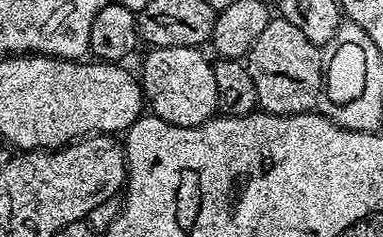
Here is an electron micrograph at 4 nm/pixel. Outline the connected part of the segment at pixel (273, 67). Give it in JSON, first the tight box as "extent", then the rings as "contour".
{"extent":[246,18,326,116],"contour":[[[273,18],[262,30],[258,42],[248,52],[246,67],[258,90],[257,105],[274,116],[293,116],[313,111],[322,100],[326,79],[326,60],[321,49],[298,26],[283,18]]]}

